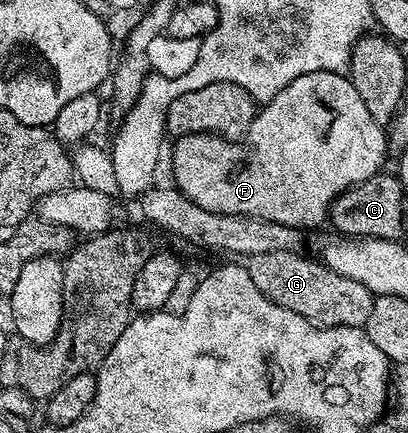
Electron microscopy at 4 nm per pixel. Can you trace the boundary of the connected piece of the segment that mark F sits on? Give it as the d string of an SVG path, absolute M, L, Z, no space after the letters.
M313 71L309 75L301 75L289 83L274 97L273 100L266 102L256 112L253 123L249 131L238 141L226 141L223 137L217 137L214 133L190 133L178 138L174 142L175 150L171 153L171 173L175 176L173 181L174 188L189 198L199 207L205 207L205 211L213 211L221 215L245 215L246 217L256 217L265 219L273 223L288 225L300 231L308 231L314 225L319 225L328 220L331 212L331 204L341 196L346 189L351 189L355 185L360 185L365 179L374 177L376 173L384 168L383 160L388 160L387 134L384 126L378 125L369 115L369 110L365 108L365 103L361 100L361 95L357 95L357 87L344 74L330 73L329 71Z

